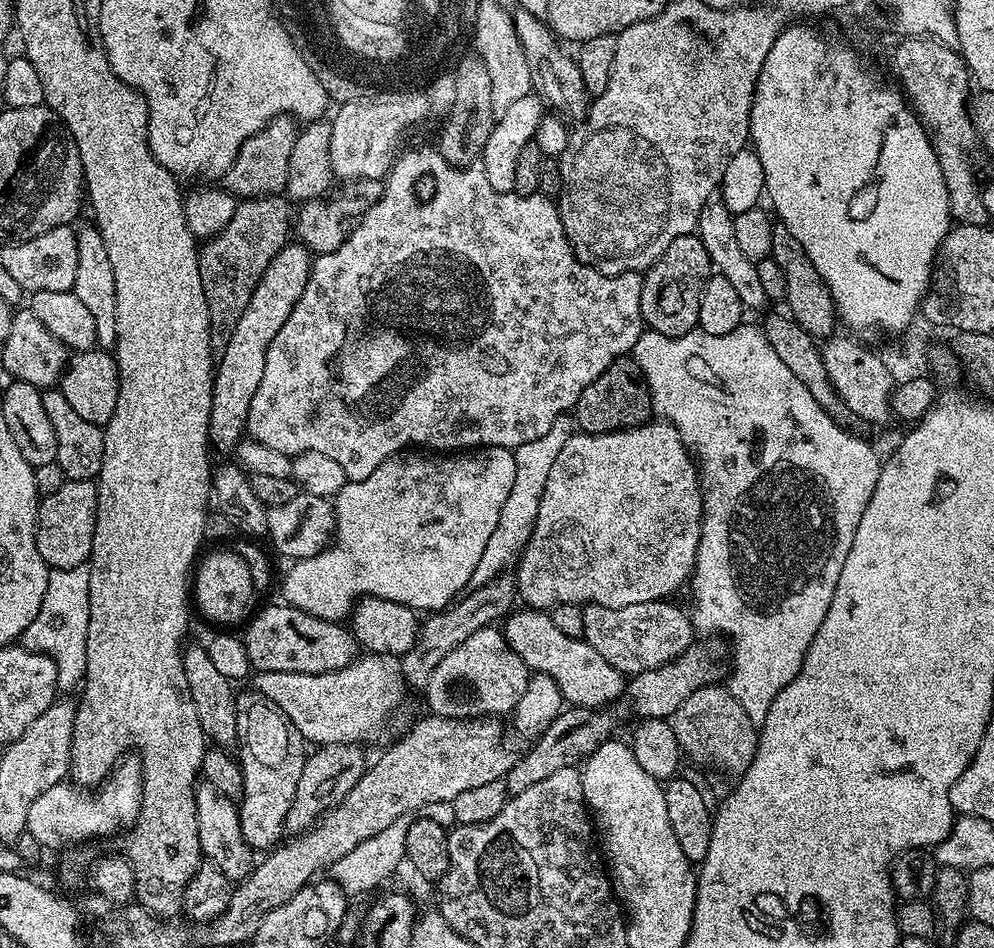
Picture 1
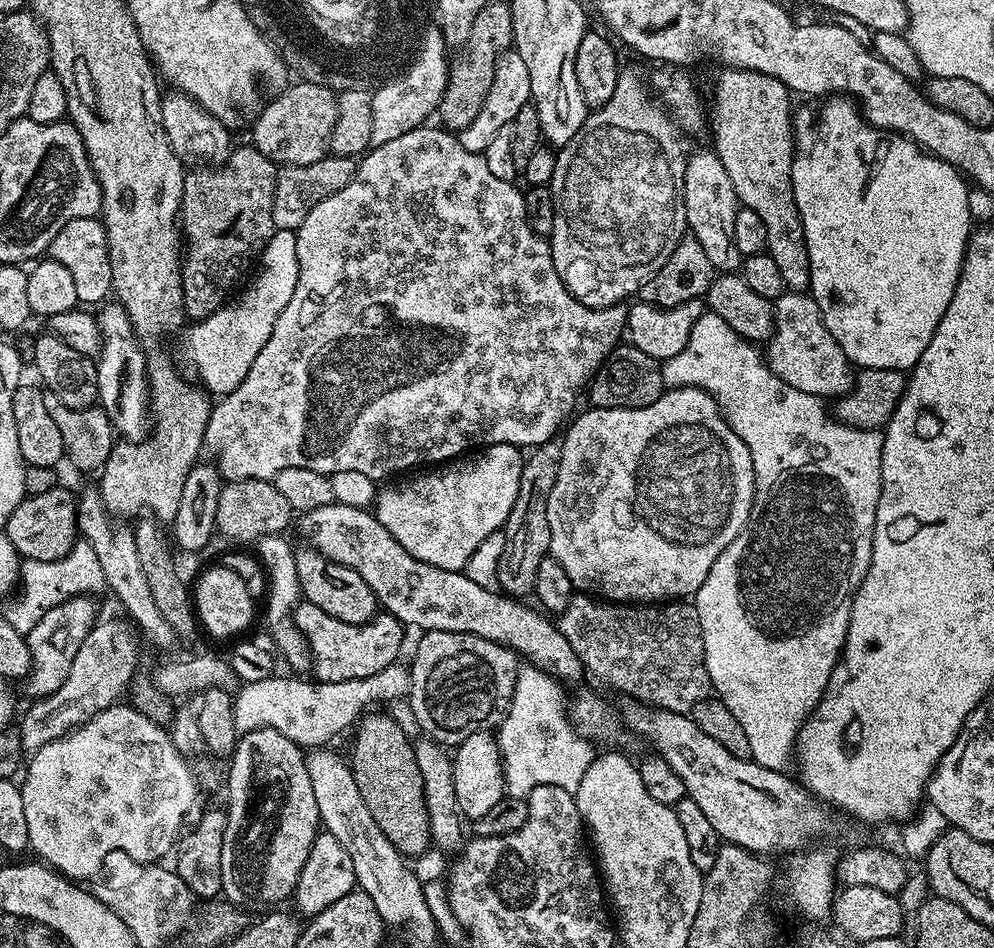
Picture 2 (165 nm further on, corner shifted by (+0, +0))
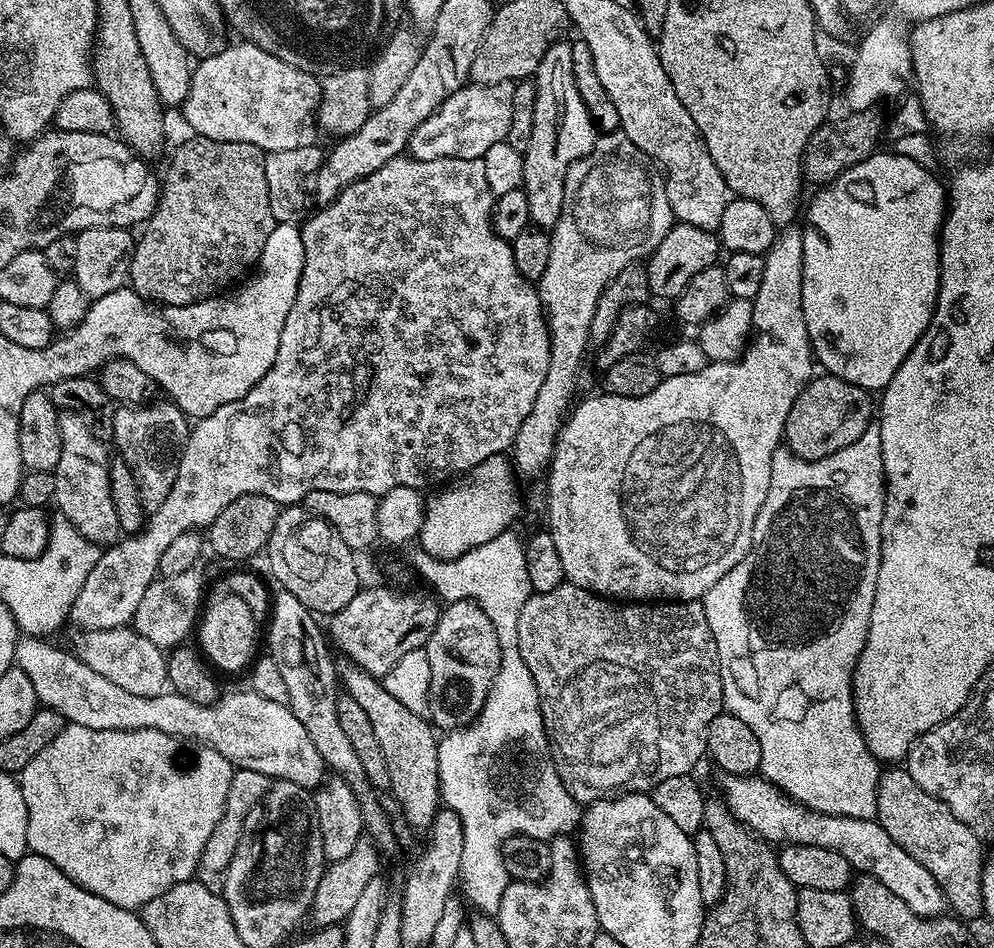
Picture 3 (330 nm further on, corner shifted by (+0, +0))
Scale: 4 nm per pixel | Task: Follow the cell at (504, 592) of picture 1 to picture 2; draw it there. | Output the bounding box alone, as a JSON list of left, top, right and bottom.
[496,438,562,598]

